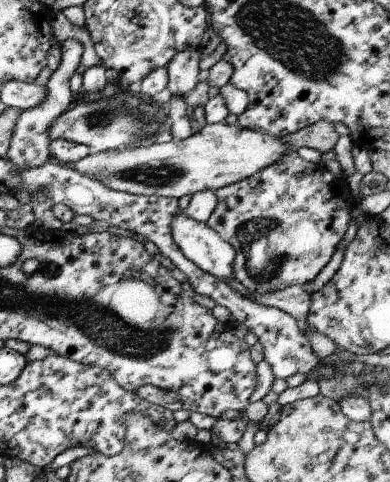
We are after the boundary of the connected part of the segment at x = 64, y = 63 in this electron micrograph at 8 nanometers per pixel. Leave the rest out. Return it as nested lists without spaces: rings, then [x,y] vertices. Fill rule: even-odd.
[[[67,38],[59,45],[61,51],[60,62],[46,82],[46,97],[36,107],[22,111],[16,120],[11,138],[9,139],[9,146],[5,158],[21,169],[37,168],[49,160],[50,152],[48,151],[48,146],[51,142],[48,137],[49,123],[56,116],[59,116],[59,113],[67,110],[67,106],[73,100],[72,92],[69,91],[68,84],[69,78],[75,72],[77,64],[79,64],[82,45],[75,38]]]

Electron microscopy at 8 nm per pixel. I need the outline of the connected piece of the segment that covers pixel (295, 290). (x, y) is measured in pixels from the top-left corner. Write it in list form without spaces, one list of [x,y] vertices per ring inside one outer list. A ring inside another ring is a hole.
[[[305,284],[289,286],[275,292],[250,293],[246,298],[263,306],[278,308],[290,314],[298,324],[302,324],[306,320],[311,304],[311,292],[303,290],[303,286]]]

